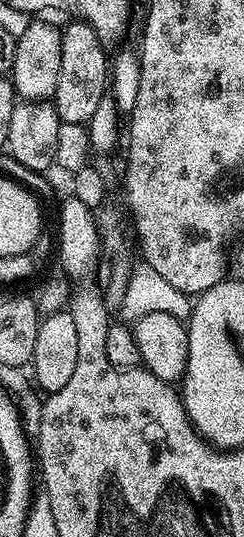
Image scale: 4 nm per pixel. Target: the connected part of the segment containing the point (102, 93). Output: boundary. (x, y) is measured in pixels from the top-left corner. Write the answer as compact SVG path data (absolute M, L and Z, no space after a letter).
M69 21L61 27L61 44L63 53L59 60L59 85L55 85L55 93L52 97L53 108L62 123L71 125L86 125L95 117L95 109L107 97L107 88L111 83L111 59L105 51L106 44L91 29L89 23Z

